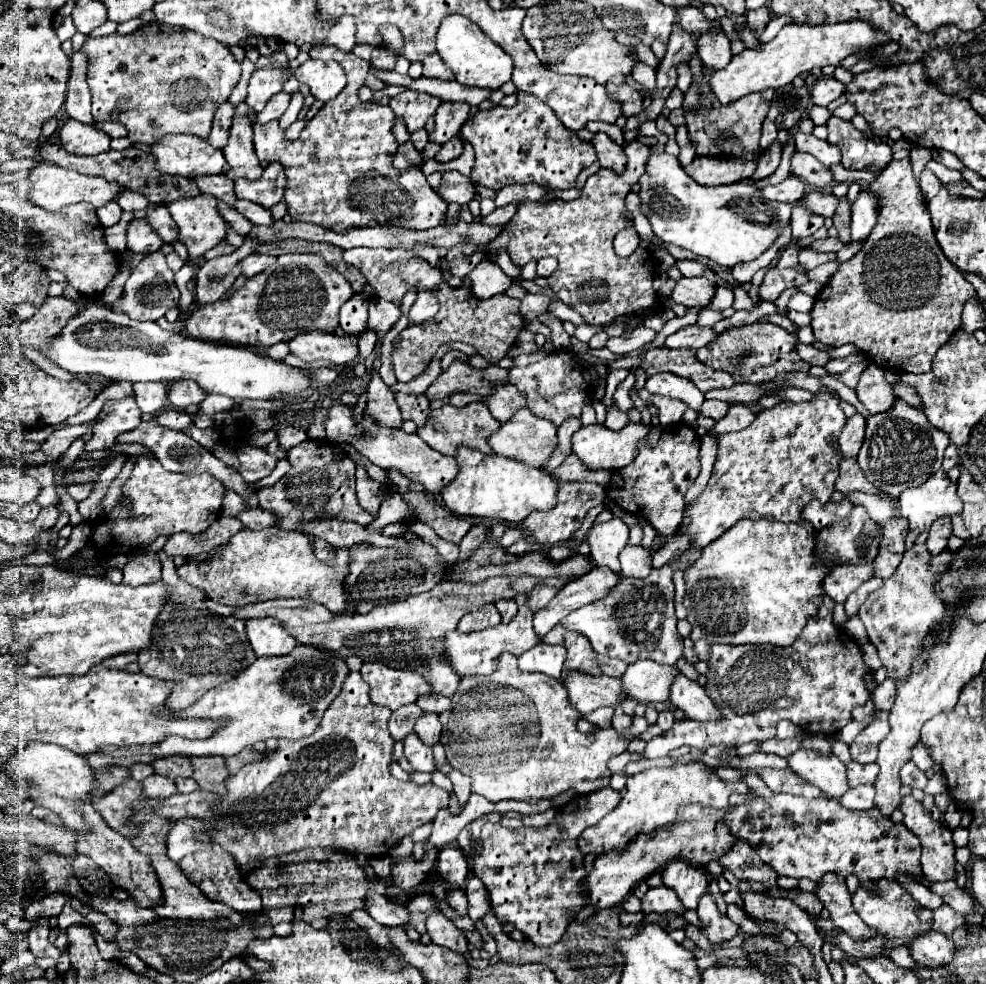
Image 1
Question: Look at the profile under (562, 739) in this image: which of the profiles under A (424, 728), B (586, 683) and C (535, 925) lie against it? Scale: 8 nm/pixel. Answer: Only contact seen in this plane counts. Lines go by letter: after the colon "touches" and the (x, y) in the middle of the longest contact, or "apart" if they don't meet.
A: touches (441, 727)
B: touches (568, 699)
C: touches (592, 791)

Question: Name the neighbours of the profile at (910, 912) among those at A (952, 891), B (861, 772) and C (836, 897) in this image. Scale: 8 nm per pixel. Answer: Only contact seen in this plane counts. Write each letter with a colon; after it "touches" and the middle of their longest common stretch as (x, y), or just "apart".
A: apart
B: apart
C: touches (860, 916)

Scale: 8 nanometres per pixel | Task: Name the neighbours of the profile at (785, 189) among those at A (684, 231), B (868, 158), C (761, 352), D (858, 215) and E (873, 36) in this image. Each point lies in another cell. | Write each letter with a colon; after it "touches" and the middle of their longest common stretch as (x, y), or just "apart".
A: touches (773, 200)
B: apart
C: apart
D: apart
E: apart

